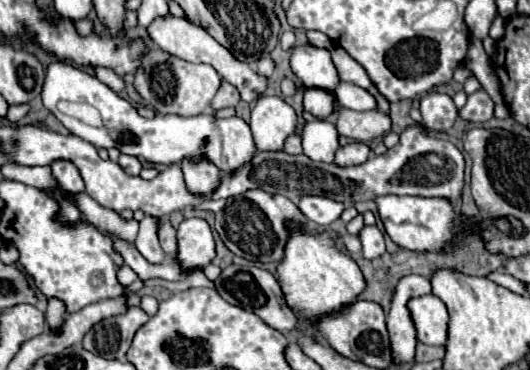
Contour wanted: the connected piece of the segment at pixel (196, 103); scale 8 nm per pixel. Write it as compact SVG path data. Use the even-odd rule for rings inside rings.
M149 47L147 57L143 57L143 65L135 71L135 91L161 115L173 113L181 117L193 117L201 115L215 97L221 77L211 65L199 65L189 63L179 57L171 57L167 51L159 47Z

